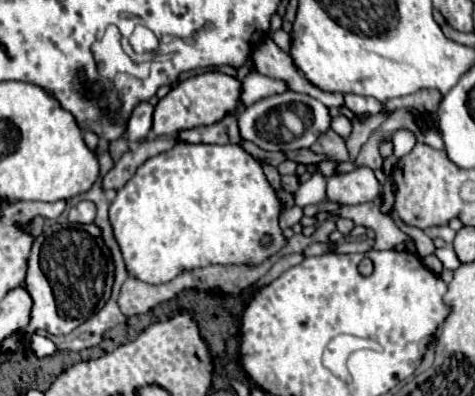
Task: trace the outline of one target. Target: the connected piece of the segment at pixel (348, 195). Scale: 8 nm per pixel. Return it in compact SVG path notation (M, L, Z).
M356 167L344 175L332 175L328 179L328 199L334 203L358 205L366 201L374 201L374 197L382 191L374 171L370 167Z

